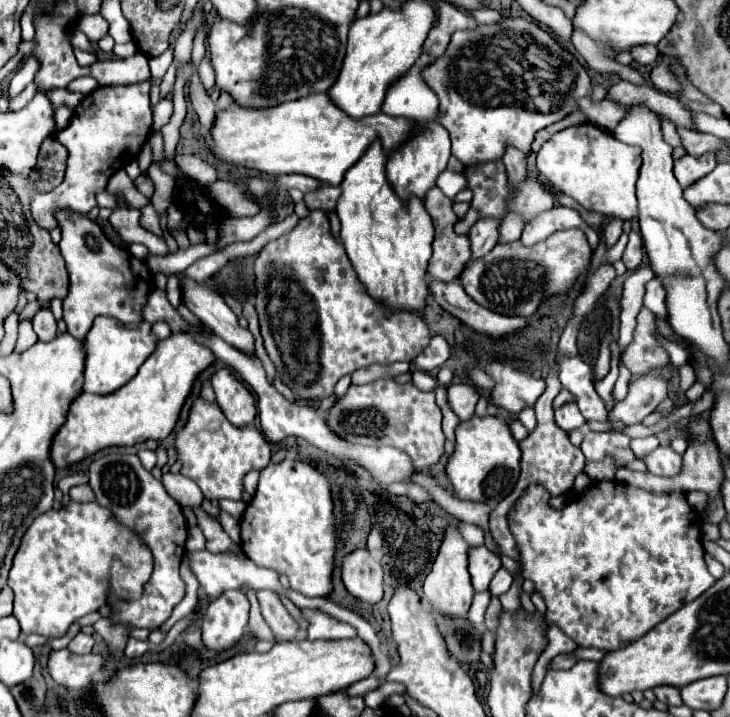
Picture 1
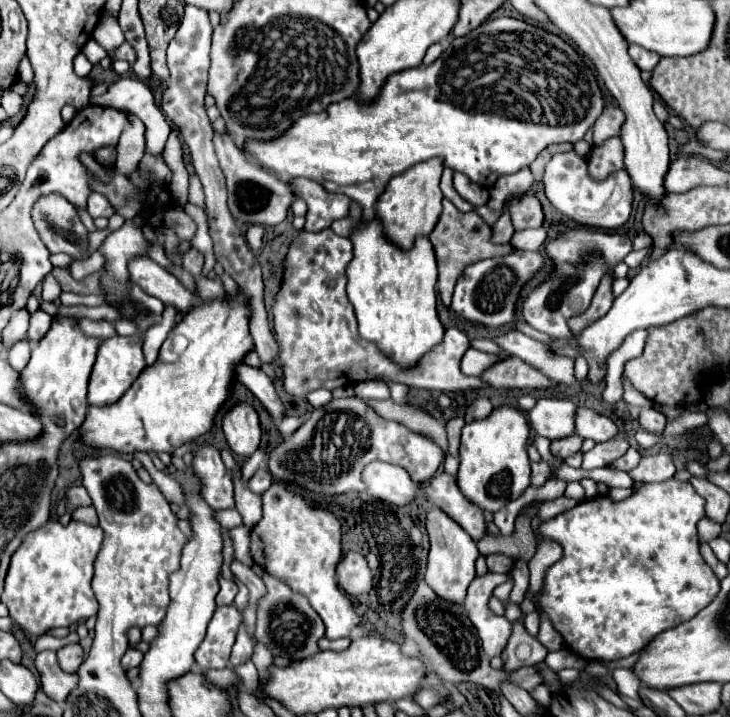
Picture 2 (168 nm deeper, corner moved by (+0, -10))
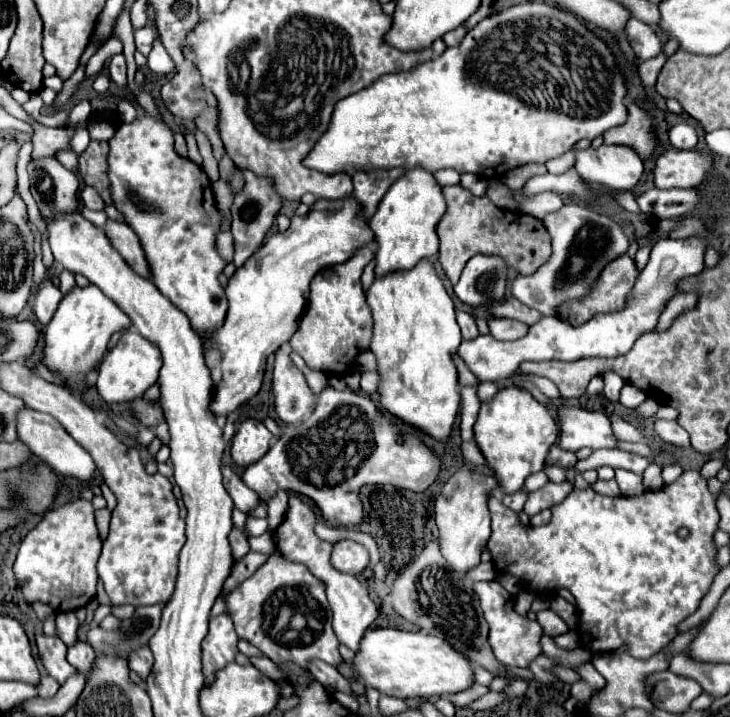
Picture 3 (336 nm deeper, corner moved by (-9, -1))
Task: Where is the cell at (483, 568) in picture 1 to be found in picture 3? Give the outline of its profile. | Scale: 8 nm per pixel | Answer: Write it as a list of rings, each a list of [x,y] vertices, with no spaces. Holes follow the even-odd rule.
[[[497,580],[475,582],[473,590],[479,596],[483,616],[489,624],[489,644],[491,644],[497,660],[503,664],[509,664],[509,666],[527,668],[541,654],[541,644],[539,644],[539,638],[543,634],[541,626],[535,620],[529,620],[527,616],[521,616],[513,610],[513,596],[509,592],[505,592],[505,588]]]

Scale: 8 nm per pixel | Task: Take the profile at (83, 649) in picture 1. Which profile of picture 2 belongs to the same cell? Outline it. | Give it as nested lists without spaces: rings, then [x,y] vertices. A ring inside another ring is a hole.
[[[66,645],[58,651],[58,665],[66,673],[74,673],[82,661],[84,661],[84,651],[80,645]]]

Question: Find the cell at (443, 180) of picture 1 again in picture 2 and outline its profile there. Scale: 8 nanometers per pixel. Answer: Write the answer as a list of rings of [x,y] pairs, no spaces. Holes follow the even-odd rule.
[[[454,173],[454,189],[460,193],[462,199],[474,203],[474,205],[484,205],[488,203],[490,195],[488,195],[488,189],[484,187],[478,187],[476,183],[472,183],[466,175],[462,173]]]

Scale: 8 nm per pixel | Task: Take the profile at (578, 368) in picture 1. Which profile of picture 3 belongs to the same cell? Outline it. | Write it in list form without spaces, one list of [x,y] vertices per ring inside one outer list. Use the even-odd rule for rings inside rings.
[[[493,318],[489,320],[489,330],[497,340],[519,340],[529,332],[529,326],[511,318]]]

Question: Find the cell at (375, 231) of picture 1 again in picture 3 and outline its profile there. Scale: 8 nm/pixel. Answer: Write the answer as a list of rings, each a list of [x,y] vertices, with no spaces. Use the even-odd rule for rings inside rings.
[[[423,258],[417,266],[411,270],[395,270],[381,278],[375,278],[369,290],[365,292],[367,304],[373,312],[373,338],[369,350],[377,356],[381,384],[381,408],[395,414],[397,418],[409,422],[411,426],[421,428],[423,432],[431,434],[437,440],[447,440],[451,434],[451,426],[455,420],[455,414],[459,410],[459,384],[457,384],[457,370],[451,360],[451,352],[455,352],[461,344],[461,332],[455,320],[455,306],[449,294],[445,292],[445,286],[435,270],[433,260]]]

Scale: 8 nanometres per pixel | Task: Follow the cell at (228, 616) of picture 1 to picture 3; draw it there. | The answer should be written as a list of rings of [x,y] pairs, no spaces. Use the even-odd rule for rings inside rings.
[[[223,612],[209,622],[209,634],[203,640],[203,668],[205,678],[209,680],[215,670],[231,664],[235,660],[237,650],[237,632],[231,620],[231,614]]]

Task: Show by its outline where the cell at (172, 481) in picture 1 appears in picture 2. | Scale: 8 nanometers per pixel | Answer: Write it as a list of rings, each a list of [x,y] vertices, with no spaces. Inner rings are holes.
[[[134,453],[134,457],[136,459],[140,459],[140,463],[144,465],[144,469],[150,473],[150,477],[154,479],[154,483],[160,487],[160,491],[164,493],[164,497],[170,501],[170,503],[178,503],[178,505],[182,505],[184,503],[184,497],[182,497],[182,487],[178,487],[178,483],[176,483],[176,479],[174,477],[170,477],[170,475],[166,475],[166,473],[162,473],[162,471],[158,471],[156,467],[154,467],[154,463],[152,463],[152,459],[148,457],[148,453]]]

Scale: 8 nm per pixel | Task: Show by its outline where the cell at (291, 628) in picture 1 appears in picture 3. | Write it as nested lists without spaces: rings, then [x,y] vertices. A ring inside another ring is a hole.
[[[233,528],[233,534],[229,534],[229,542],[231,542],[231,550],[233,550],[233,556],[235,560],[239,562],[251,548],[249,548],[249,542],[247,542],[247,536],[239,530]]]

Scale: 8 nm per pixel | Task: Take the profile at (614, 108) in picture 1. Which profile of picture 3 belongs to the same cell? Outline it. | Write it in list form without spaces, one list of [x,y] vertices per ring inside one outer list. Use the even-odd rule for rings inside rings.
[[[603,144],[577,152],[575,170],[589,184],[601,184],[611,190],[631,190],[643,174],[643,160],[631,146]]]

